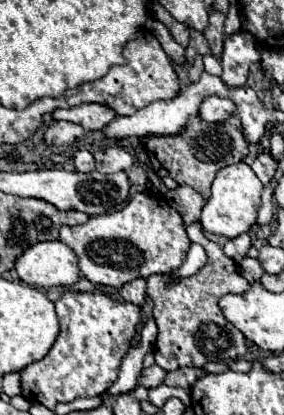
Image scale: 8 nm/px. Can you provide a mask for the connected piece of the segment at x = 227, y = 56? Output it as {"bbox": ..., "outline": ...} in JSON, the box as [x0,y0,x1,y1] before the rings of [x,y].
{"bbox":[221,31,261,87],"outline":[[[245,31],[225,37],[225,49],[221,55],[223,73],[221,79],[231,87],[241,87],[247,81],[249,67],[259,63],[261,47],[259,43]]]}

